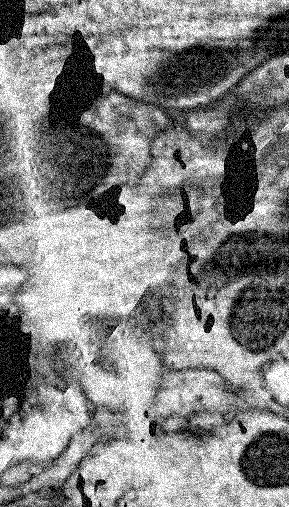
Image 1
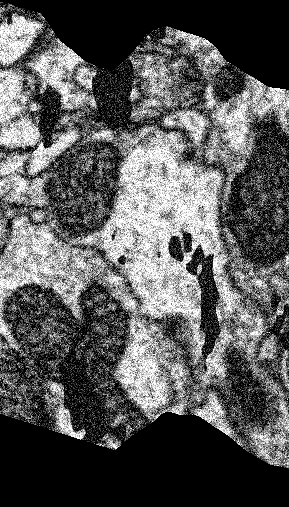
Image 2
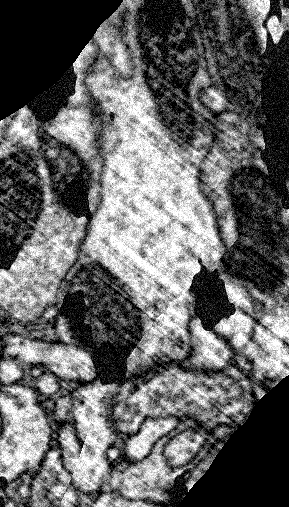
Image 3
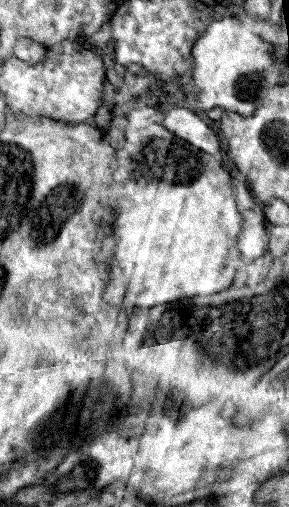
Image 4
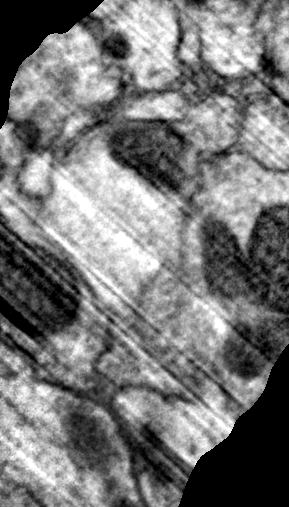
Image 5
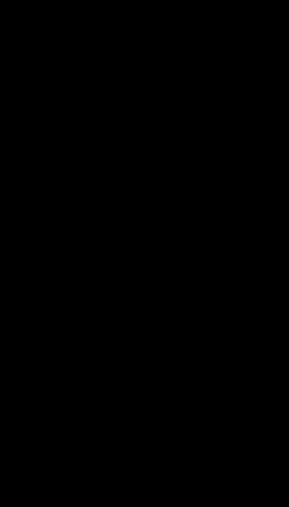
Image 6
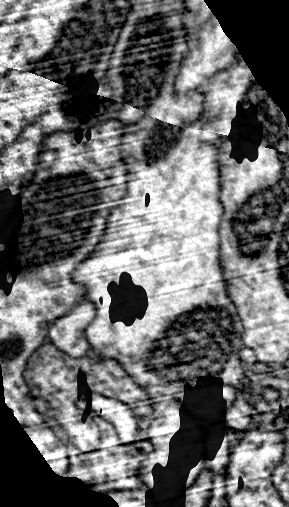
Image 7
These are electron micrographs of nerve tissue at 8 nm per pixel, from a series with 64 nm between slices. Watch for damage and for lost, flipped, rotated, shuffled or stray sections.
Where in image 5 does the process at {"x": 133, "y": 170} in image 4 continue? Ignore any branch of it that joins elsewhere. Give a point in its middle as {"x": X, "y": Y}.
{"x": 122, "y": 195}

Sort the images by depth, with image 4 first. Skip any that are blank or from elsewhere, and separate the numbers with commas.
4, 5, 1, 2, 7, 3

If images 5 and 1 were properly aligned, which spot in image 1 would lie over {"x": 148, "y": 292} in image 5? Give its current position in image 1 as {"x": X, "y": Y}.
{"x": 154, "y": 227}

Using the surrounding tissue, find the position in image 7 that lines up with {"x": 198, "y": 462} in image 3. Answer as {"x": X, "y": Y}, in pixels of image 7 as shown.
{"x": 63, "y": 440}

